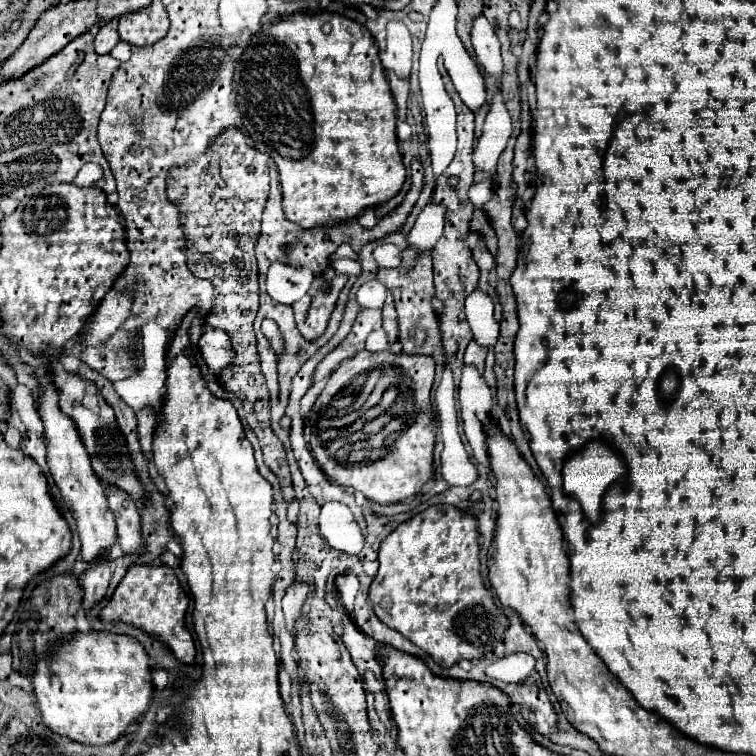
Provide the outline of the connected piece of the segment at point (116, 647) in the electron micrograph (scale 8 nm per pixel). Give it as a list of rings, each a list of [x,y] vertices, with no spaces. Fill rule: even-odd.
[[[77,632],[75,642],[67,642],[55,662],[37,664],[33,684],[43,722],[57,734],[87,746],[119,740],[127,726],[147,712],[153,688],[145,648],[131,636],[109,632]]]

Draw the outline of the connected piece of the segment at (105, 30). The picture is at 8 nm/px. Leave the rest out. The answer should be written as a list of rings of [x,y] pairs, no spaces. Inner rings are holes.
[[[117,20],[105,24],[103,28],[99,28],[99,32],[95,34],[95,52],[97,54],[109,54],[113,50],[113,46],[119,42],[119,34],[117,34]]]

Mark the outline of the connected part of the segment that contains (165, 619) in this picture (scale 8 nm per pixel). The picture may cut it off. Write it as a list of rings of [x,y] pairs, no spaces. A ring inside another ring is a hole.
[[[133,564],[123,582],[117,586],[109,604],[101,610],[103,622],[127,622],[139,630],[159,638],[183,664],[195,662],[195,642],[185,626],[185,612],[189,608],[189,598],[183,592],[175,572],[167,566],[139,566]]]

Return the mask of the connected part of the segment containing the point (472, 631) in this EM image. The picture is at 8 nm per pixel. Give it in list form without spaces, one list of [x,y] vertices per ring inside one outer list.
[[[431,506],[411,520],[399,524],[379,548],[379,572],[369,588],[369,600],[377,618],[401,632],[415,646],[425,650],[437,664],[451,668],[459,660],[483,660],[503,640],[509,618],[493,602],[491,592],[483,586],[479,570],[479,530],[471,514],[455,506]]]

